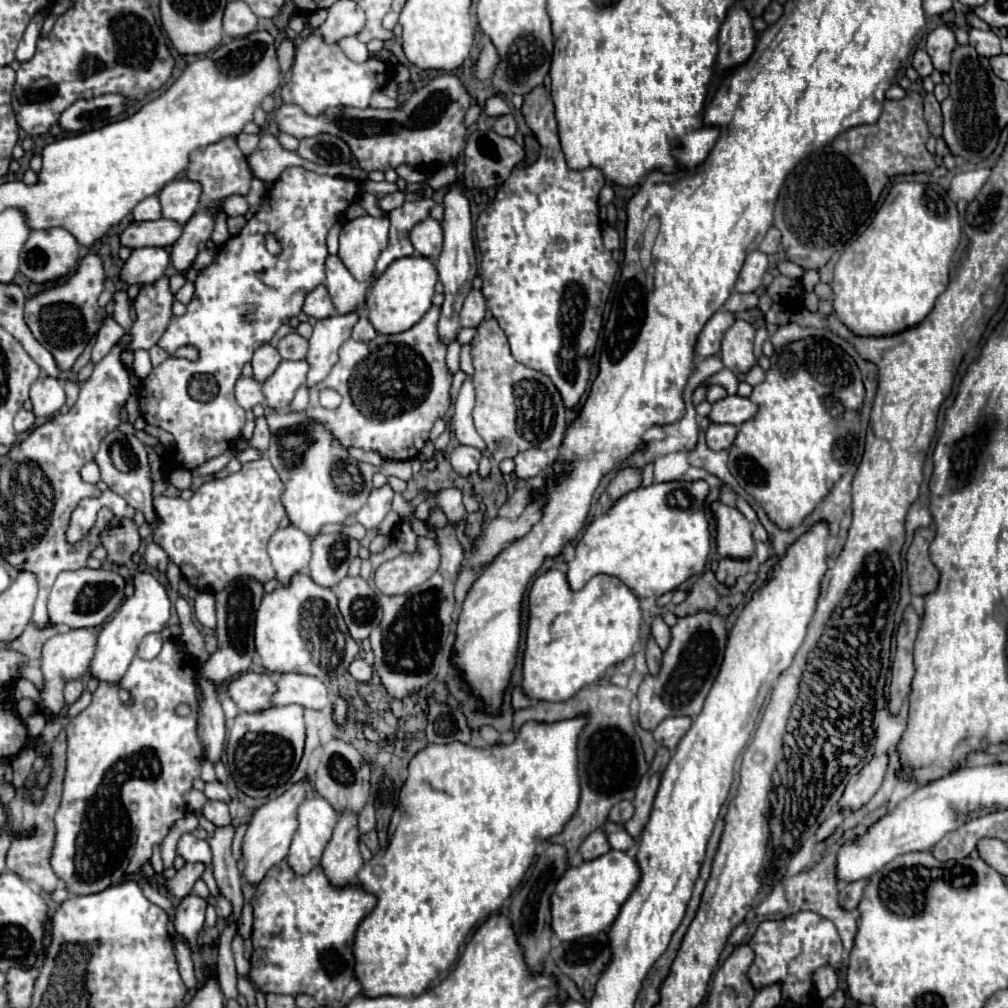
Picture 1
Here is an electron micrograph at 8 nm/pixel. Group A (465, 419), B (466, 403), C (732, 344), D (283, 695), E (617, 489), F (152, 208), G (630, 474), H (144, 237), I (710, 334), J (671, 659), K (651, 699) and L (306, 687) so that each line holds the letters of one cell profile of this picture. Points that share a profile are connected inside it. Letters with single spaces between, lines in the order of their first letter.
A B
C
D L
E G
F
H
I
J K

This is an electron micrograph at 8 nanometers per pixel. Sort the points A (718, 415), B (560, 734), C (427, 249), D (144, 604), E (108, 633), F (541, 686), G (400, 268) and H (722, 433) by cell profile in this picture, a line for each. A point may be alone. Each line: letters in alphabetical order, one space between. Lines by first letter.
A
B
C
D E
F
G
H

